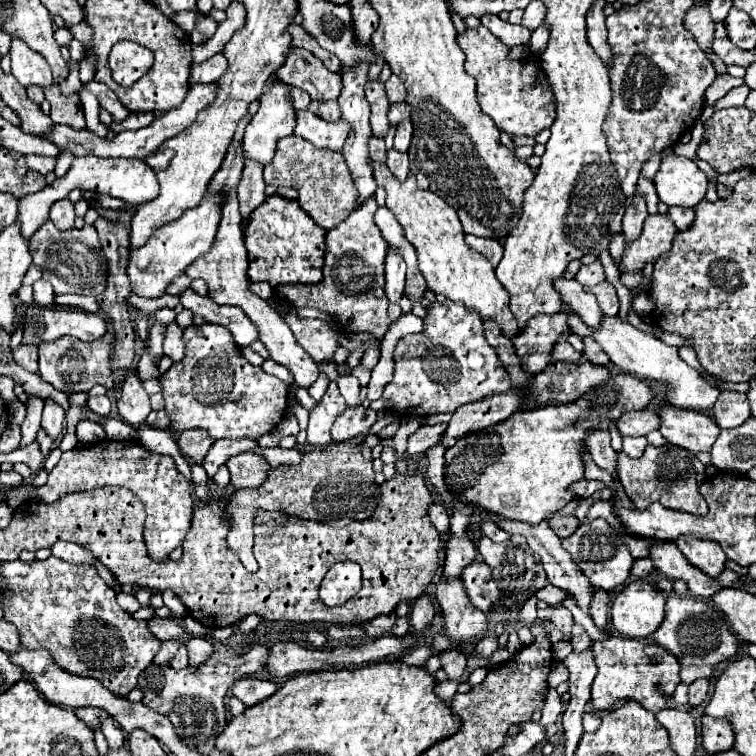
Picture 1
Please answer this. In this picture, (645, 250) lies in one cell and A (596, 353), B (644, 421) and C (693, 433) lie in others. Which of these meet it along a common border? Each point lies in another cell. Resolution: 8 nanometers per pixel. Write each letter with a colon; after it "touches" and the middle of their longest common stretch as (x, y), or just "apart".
A: apart
B: apart
C: apart

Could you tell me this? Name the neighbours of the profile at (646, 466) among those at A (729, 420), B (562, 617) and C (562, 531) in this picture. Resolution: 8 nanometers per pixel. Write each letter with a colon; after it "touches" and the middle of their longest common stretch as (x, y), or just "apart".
A: apart
B: apart
C: apart

